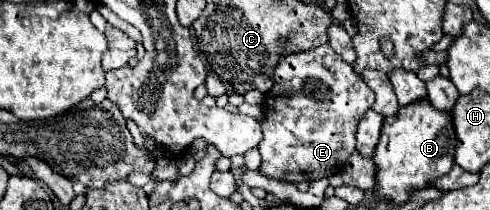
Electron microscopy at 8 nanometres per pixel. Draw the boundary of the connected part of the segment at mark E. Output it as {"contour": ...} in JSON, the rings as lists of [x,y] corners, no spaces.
{"contour":[[[330,45],[284,55],[274,71],[272,95],[266,93],[264,121],[260,123],[264,137],[258,145],[262,165],[258,171],[268,179],[288,183],[330,177],[356,151],[356,127],[372,107],[374,93]]]}

